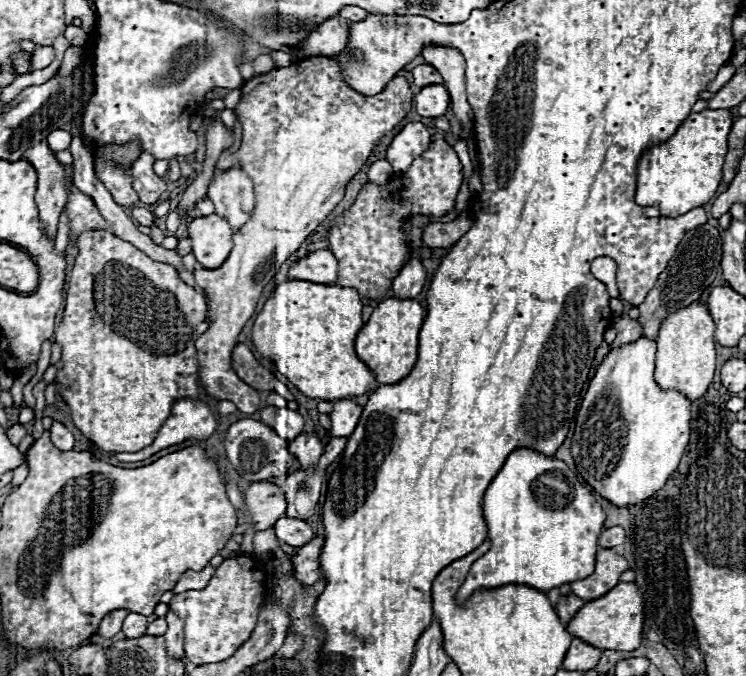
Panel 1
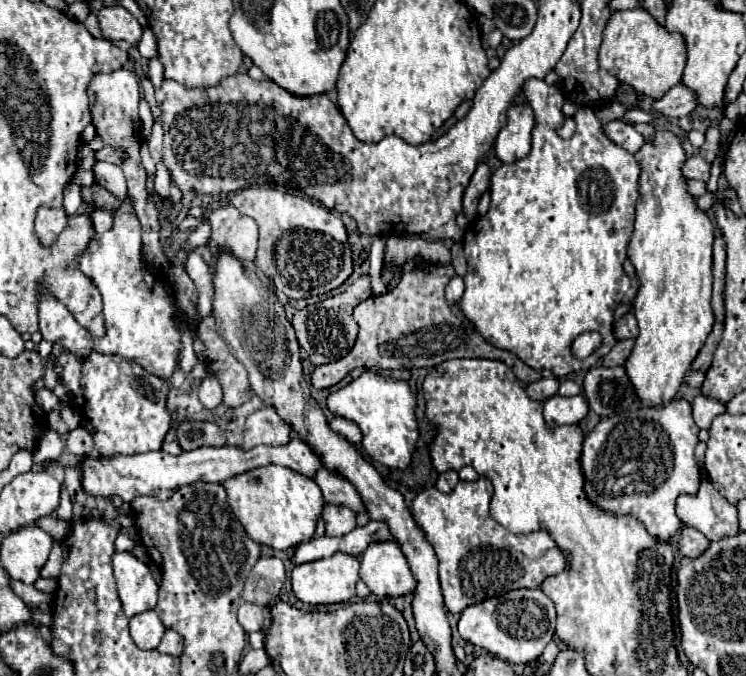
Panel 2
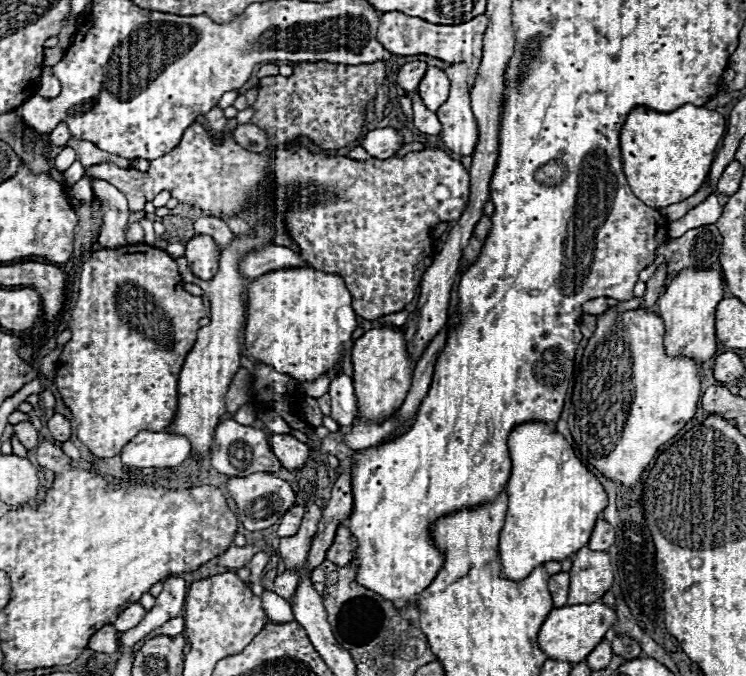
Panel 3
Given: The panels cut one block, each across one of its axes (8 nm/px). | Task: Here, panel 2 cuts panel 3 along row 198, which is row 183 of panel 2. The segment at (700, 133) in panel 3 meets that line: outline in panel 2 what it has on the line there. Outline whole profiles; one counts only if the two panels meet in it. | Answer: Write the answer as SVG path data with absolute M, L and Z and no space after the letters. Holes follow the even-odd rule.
M656 130L654 142L646 142L634 158L642 168L642 202L638 202L628 256L640 280L640 290L634 300L640 334L624 368L640 402L666 406L676 396L684 374L690 370L692 360L698 356L714 326L710 306L714 224L686 192L686 180L680 174L686 152L676 134ZM650 198L658 202L650 202Z

